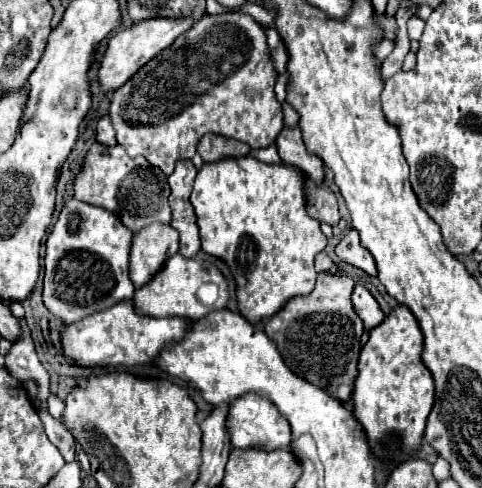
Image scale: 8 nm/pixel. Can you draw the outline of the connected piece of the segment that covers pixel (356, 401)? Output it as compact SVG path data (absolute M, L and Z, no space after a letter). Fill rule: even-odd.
M398 305L392 313L370 331L368 343L362 347L358 363L358 379L352 395L354 417L366 431L374 455L388 463L398 451L412 455L420 449L426 419L434 403L434 379L422 363L422 331L408 307ZM392 437L398 437L398 451L392 447Z

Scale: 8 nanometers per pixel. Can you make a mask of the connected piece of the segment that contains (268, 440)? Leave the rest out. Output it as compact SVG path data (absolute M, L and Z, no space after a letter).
M242 395L240 399L236 399L230 407L226 427L230 431L232 445L238 449L274 451L274 449L290 445L290 425L282 417L278 407L274 407L274 403L270 403L268 399L262 399L258 395Z

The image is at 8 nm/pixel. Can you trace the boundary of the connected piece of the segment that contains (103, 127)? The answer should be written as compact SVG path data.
M102 117L98 121L98 129L96 129L96 141L102 143L102 145L116 145L116 137L114 137L114 129L112 129L112 123L110 123L110 117Z

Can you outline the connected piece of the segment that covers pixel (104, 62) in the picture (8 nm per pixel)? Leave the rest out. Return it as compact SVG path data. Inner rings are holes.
M146 19L134 23L130 29L118 31L110 41L108 47L100 59L98 69L98 83L104 93L116 91L122 87L138 69L142 69L152 57L156 57L162 49L170 47L178 35L182 35L186 29L190 29L194 21L190 19Z

